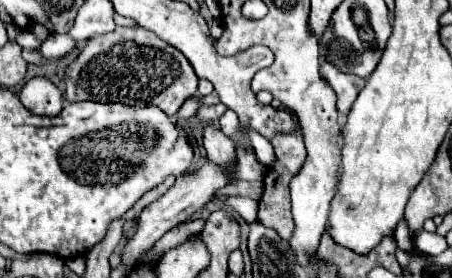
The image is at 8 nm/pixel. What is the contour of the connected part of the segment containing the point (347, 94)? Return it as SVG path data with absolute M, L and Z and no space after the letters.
M326 61L322 63L322 77L330 83L330 87L338 95L338 111L348 115L356 97L358 97L358 93L360 93L360 89L364 87L364 79L350 75L350 73L342 73Z

